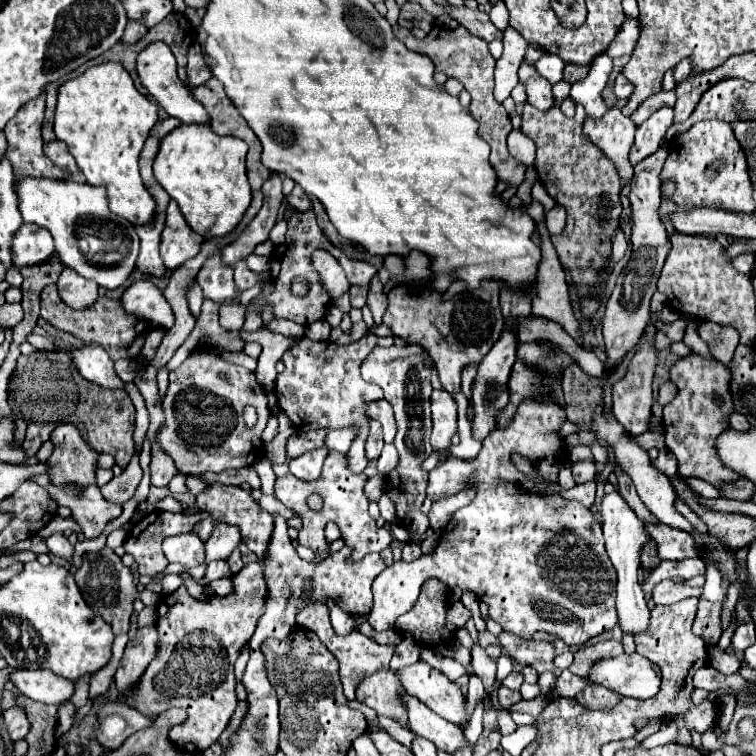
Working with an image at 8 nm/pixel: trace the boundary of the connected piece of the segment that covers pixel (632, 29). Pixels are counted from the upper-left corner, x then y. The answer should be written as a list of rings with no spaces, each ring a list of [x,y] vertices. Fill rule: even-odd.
[[[625,20],[619,34],[607,48],[607,56],[617,58],[623,54],[631,54],[637,44],[637,38],[639,38],[639,20]]]

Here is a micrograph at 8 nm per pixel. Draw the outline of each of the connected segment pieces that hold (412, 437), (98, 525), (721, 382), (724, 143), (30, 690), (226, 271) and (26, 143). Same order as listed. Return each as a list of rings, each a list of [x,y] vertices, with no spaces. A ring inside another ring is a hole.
[[[411,344],[407,348],[373,348],[365,362],[361,364],[361,378],[365,382],[377,384],[385,392],[385,400],[395,410],[397,420],[397,438],[395,448],[399,452],[399,464],[387,474],[385,492],[395,504],[397,520],[411,532],[411,534],[425,534],[429,530],[429,518],[421,514],[421,504],[425,500],[427,488],[427,472],[423,472],[421,464],[433,452],[429,444],[431,436],[431,408],[429,396],[431,388],[431,366],[429,356],[423,352],[419,344]]]
[[[49,484],[47,490],[51,492],[53,500],[59,502],[59,506],[67,506],[73,512],[75,522],[81,526],[85,538],[97,538],[107,522],[121,516],[123,506],[107,502],[97,486],[89,486],[87,490],[77,490],[75,486],[59,488],[55,484]]]
[[[691,354],[691,356],[681,358],[671,368],[671,382],[677,384],[679,392],[677,392],[675,400],[663,408],[663,424],[661,426],[663,426],[663,434],[665,434],[665,444],[677,458],[679,474],[683,478],[701,478],[715,488],[721,488],[729,482],[737,482],[739,478],[743,478],[743,474],[729,470],[721,462],[721,458],[717,458],[717,450],[715,450],[717,434],[721,434],[721,430],[729,428],[729,416],[733,414],[733,398],[731,398],[731,390],[729,390],[729,366],[725,366],[717,360],[705,360],[699,354]]]
[[[703,120],[689,132],[669,142],[669,156],[661,172],[661,180],[675,180],[675,204],[681,206],[713,206],[731,212],[753,212],[755,202],[751,196],[751,180],[747,174],[745,154],[727,122]]]
[[[15,670],[11,682],[27,698],[43,704],[61,704],[73,696],[75,684],[51,670]]]
[[[211,256],[205,260],[201,272],[197,274],[197,284],[203,290],[207,300],[217,304],[233,302],[237,298],[237,286],[233,282],[233,268],[225,266],[219,256]]]
[[[45,94],[39,98],[27,102],[25,108],[17,112],[13,122],[5,126],[5,136],[7,136],[7,152],[5,156],[9,158],[13,166],[13,182],[17,184],[17,178],[53,178],[53,180],[69,180],[71,174],[65,170],[59,170],[45,154],[43,154],[43,142],[41,142],[41,122],[43,122],[43,110],[45,110]]]

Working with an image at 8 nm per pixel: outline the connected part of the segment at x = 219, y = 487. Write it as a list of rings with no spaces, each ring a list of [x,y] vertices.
[[[213,484],[209,490],[205,490],[203,494],[197,496],[197,508],[201,512],[209,512],[213,520],[217,522],[225,522],[225,524],[233,524],[239,526],[241,532],[241,542],[257,554],[257,558],[265,558],[265,550],[273,532],[273,516],[265,510],[261,510],[259,502],[253,500],[253,496],[249,492],[245,492],[239,486],[225,486],[225,484]]]

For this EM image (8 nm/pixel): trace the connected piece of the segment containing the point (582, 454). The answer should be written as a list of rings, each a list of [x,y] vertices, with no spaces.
[[[575,446],[568,451],[569,460],[572,462],[584,460],[584,459],[593,459],[591,449],[585,446]]]

